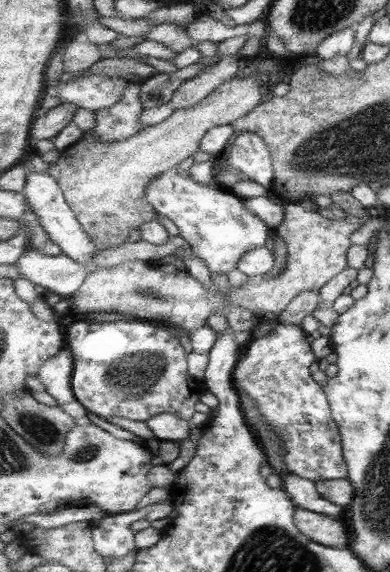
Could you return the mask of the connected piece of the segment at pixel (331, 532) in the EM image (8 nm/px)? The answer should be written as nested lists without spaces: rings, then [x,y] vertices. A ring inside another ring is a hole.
[[[298,508],[295,523],[304,534],[321,545],[344,549],[349,546],[346,528],[336,517]]]

